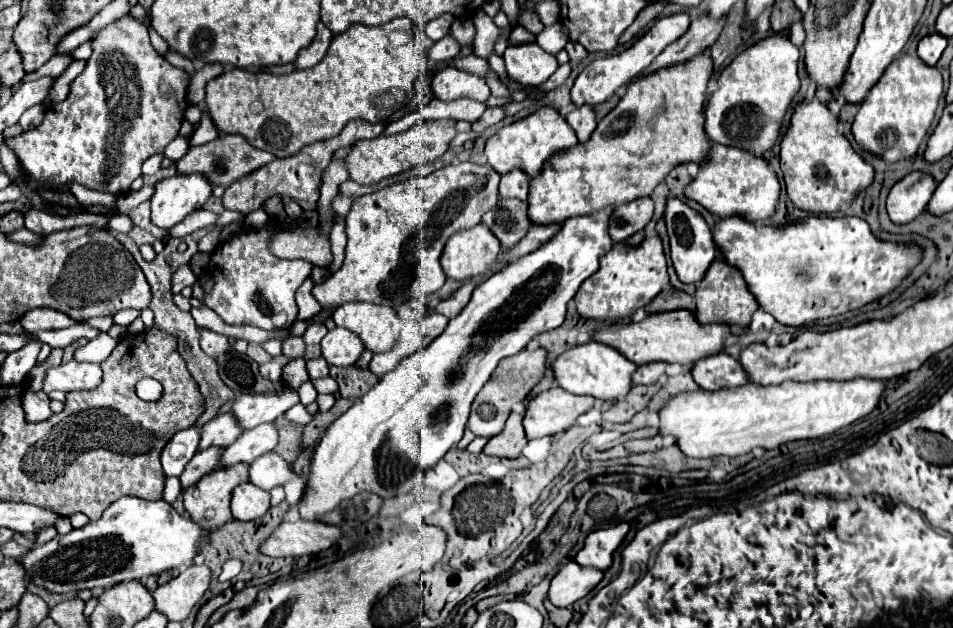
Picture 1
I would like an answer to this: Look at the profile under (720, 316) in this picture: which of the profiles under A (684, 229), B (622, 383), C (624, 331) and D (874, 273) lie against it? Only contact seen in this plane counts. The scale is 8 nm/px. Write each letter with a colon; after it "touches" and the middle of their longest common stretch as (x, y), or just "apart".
A: touches (707, 269)
B: apart
C: touches (708, 323)
D: touches (743, 278)

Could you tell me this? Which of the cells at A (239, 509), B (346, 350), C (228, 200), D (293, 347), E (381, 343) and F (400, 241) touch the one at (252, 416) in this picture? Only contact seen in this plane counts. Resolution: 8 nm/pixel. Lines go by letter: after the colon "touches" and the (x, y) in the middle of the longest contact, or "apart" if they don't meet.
A: apart
B: apart
C: apart
D: apart
E: apart
F: apart

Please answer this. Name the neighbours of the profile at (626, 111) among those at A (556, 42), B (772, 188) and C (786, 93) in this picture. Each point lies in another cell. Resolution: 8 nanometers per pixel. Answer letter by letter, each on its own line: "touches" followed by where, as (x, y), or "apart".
A: apart
B: touches (706, 154)
C: touches (704, 129)

